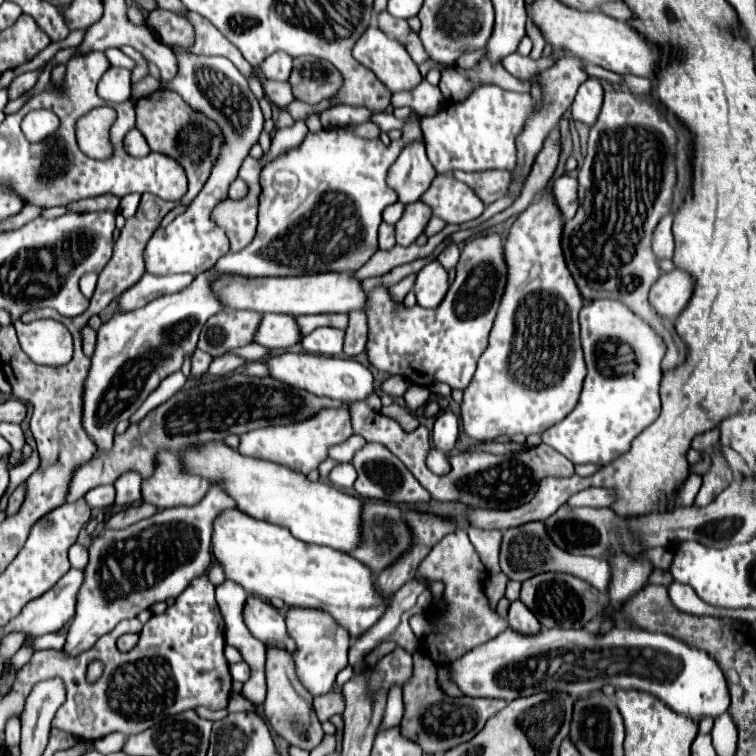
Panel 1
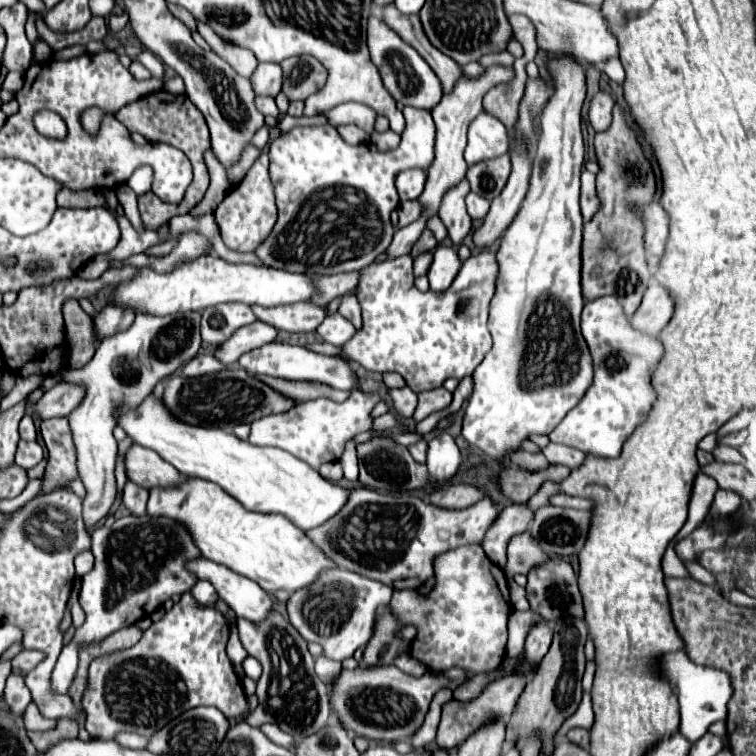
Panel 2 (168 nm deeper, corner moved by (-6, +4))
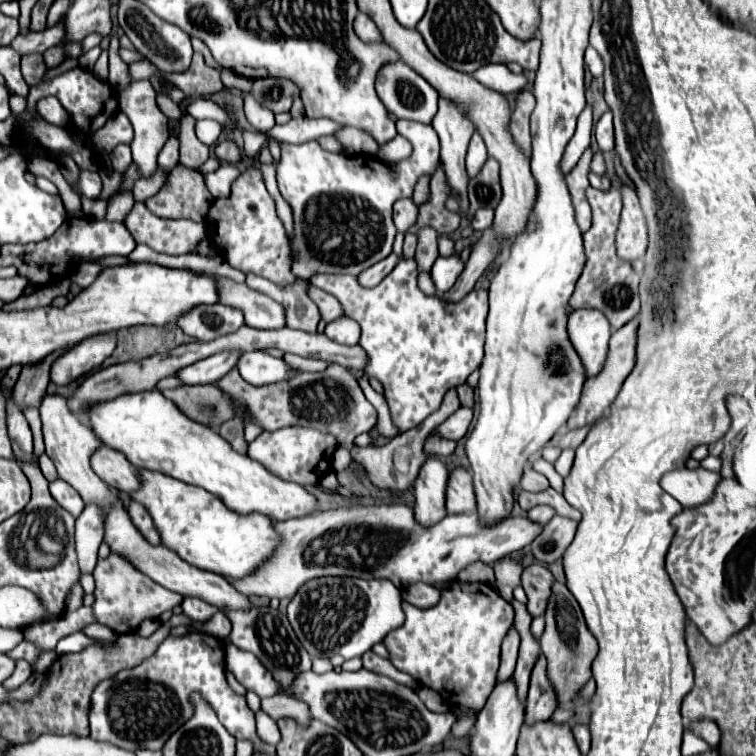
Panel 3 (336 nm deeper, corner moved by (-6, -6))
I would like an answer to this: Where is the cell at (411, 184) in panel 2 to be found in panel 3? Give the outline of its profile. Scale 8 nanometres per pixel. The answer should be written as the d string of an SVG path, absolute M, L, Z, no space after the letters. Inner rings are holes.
M401 198L393 204L393 222L399 232L407 232L407 226L415 222L415 210L419 208L411 198Z

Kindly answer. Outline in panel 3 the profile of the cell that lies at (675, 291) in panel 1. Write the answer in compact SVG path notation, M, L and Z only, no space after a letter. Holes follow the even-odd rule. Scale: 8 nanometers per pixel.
M631 320L627 322L623 328L619 328L613 336L611 336L611 346L609 346L609 358L607 358L607 364L603 368L603 372L593 378L593 380L587 380L585 382L585 388L583 388L583 394L581 394L581 402L577 406L577 414L573 414L567 422L567 428L577 428L577 426L583 426L583 424L591 424L599 418L603 418L611 406L611 402L615 400L623 380L629 376L629 372L633 370L635 366L635 358L637 358L637 328L639 328L639 320Z

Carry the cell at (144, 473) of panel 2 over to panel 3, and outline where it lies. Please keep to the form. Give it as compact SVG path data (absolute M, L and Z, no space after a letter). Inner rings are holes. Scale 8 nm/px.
M109 446L99 448L91 456L91 466L95 474L111 488L131 494L141 488L141 474L139 468L133 466L119 450L113 450Z

